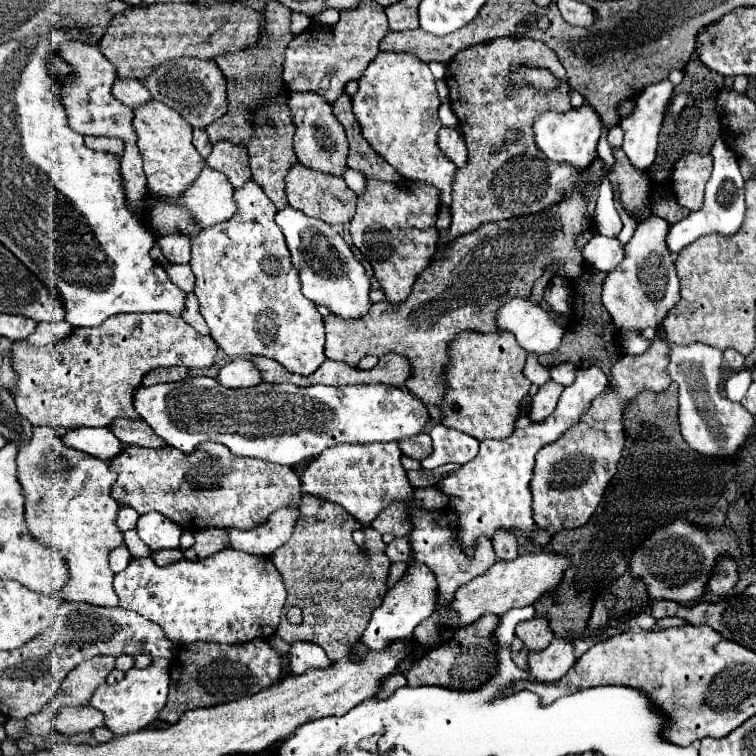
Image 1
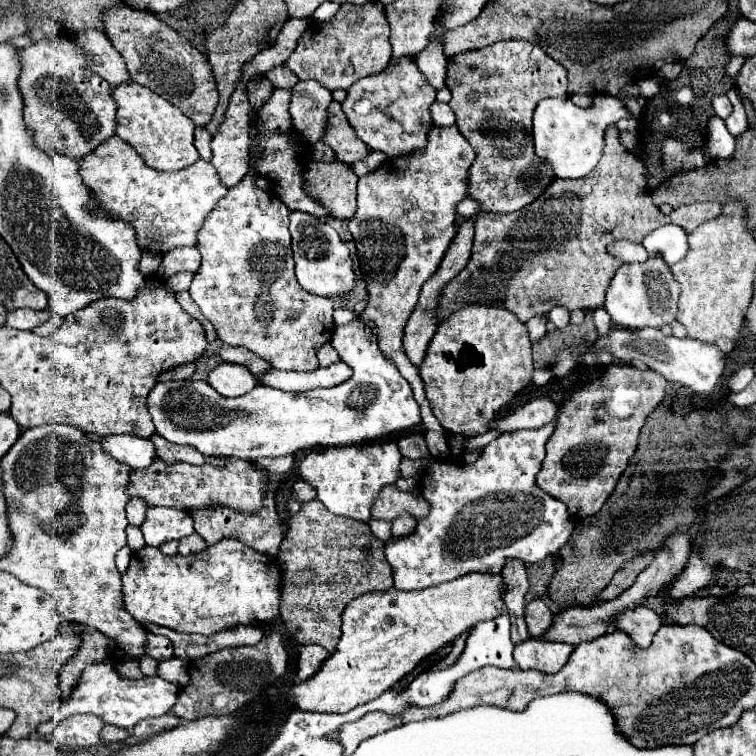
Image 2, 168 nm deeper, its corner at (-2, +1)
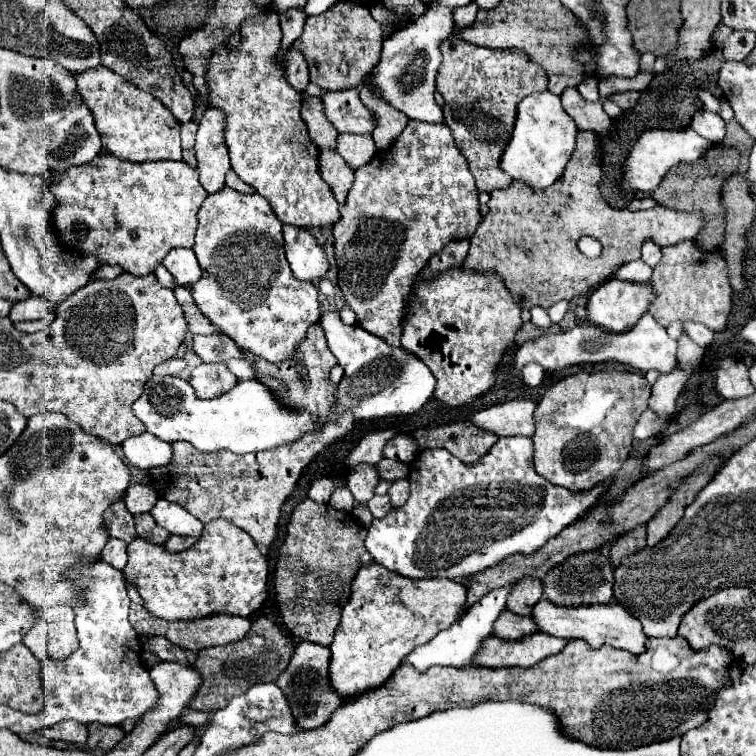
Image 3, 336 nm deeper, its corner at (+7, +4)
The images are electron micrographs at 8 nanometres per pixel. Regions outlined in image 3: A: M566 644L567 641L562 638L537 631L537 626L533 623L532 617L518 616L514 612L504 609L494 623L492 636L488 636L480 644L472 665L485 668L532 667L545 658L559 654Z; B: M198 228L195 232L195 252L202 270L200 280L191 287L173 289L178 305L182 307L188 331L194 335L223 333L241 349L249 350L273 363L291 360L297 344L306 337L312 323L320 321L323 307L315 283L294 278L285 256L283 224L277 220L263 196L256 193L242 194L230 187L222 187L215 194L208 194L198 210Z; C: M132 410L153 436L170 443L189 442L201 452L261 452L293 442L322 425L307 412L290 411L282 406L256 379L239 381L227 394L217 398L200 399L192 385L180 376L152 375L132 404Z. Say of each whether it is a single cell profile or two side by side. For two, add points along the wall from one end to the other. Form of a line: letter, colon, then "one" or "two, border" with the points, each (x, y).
A: two, border (537, 631), (527, 633), (518, 639), (501, 639), (496, 635), (492, 636)
B: two, border (189, 287), (188, 289), (196, 306), (221, 332)
C: one

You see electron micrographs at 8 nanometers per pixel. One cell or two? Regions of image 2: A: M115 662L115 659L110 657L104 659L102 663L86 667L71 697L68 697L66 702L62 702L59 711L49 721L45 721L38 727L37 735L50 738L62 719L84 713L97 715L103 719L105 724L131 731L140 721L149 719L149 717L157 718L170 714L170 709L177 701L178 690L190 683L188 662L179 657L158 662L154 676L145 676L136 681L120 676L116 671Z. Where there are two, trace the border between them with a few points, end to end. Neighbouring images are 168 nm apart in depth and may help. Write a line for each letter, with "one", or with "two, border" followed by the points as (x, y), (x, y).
A: two, border (155, 674), (174, 683), (179, 688)

